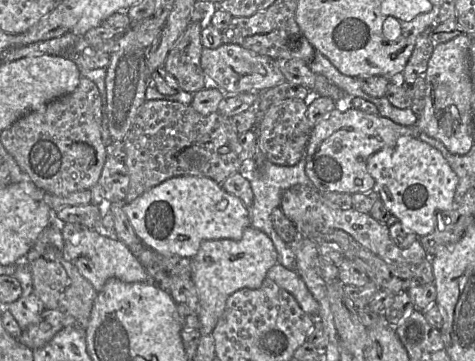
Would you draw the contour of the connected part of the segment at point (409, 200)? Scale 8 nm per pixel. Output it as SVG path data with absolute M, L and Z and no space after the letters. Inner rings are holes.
M405 135L398 138L394 146L385 147L368 159L368 172L375 180L375 187L386 209L406 228L419 238L428 235L436 228L436 214L442 213L445 224L452 221L454 197L458 185L458 176L450 167L439 150L418 137Z

